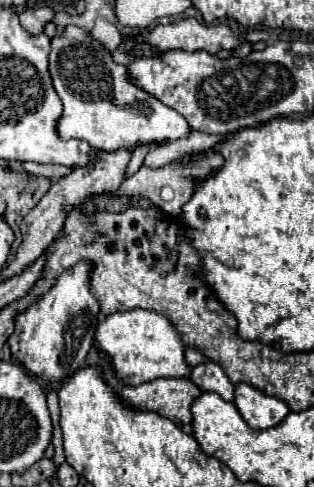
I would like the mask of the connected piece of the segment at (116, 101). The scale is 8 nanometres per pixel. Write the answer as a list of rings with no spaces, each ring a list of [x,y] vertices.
[[[67,27],[61,37],[55,37],[51,41],[51,53],[49,53],[49,71],[53,77],[53,85],[57,95],[63,101],[63,117],[59,121],[59,135],[63,139],[85,139],[95,149],[137,149],[139,145],[167,145],[177,139],[189,137],[191,129],[187,121],[171,107],[163,105],[159,99],[147,95],[145,91],[137,89],[127,81],[127,67],[115,65],[111,61],[111,53],[105,51],[99,43],[95,43],[83,29],[79,27]]]

